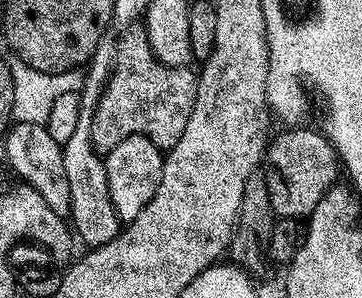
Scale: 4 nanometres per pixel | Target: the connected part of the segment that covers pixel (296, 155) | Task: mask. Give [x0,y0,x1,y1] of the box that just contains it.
[266,128,342,219]

